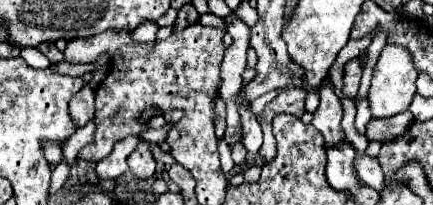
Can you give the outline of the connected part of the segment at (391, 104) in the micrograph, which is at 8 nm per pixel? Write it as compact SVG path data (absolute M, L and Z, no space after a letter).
M385 45L381 51L381 57L375 65L373 79L371 79L371 89L369 89L369 103L371 103L371 113L373 117L391 117L401 111L407 111L411 105L411 99L415 95L415 79L417 79L417 69L413 65L411 53L405 47L399 45Z

